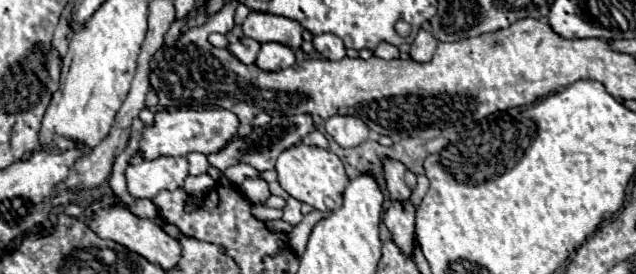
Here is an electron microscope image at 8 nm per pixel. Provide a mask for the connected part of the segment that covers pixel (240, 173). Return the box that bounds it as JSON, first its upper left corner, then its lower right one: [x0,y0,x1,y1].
[226,165,254,185]

